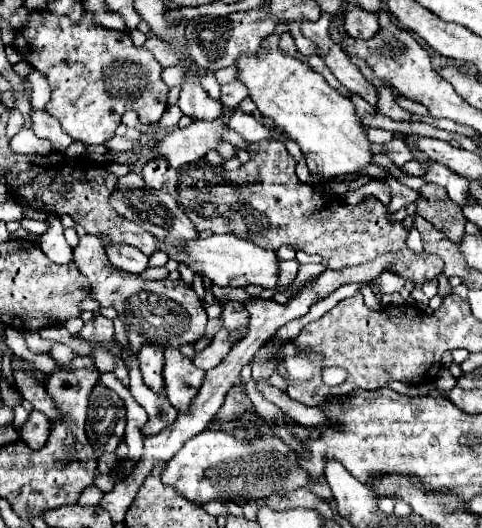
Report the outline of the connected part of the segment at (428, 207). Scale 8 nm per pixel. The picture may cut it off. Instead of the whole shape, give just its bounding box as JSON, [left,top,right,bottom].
[415,183,465,243]

